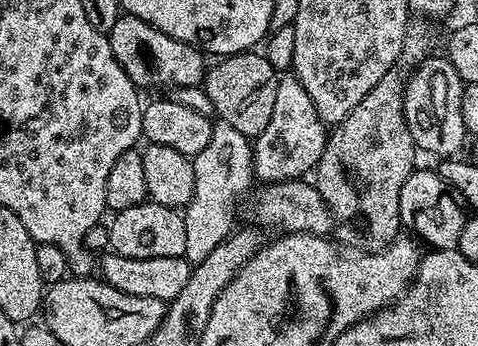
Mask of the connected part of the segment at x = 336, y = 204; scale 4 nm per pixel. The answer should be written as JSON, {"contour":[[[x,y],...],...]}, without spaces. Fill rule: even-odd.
{"contour":[[[422,17],[415,18],[407,26],[404,49],[392,69],[380,77],[378,84],[352,113],[348,113],[346,120],[326,136],[324,153],[316,168],[316,186],[335,221],[333,238],[351,252],[383,251],[403,230],[400,189],[416,170],[416,148],[404,117],[402,93],[410,72],[431,58],[434,31],[429,26],[433,27]]]}

